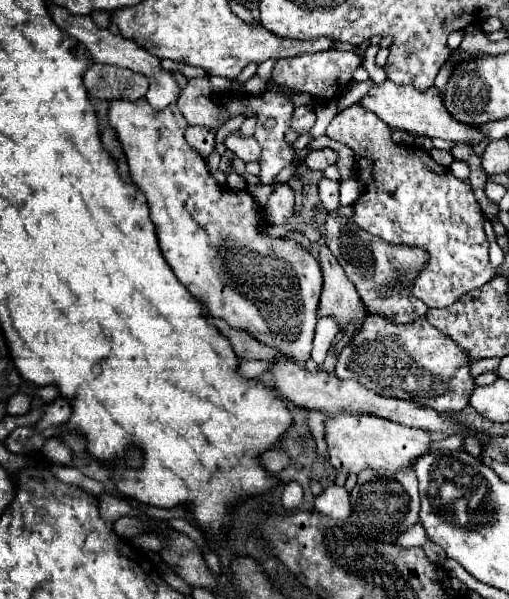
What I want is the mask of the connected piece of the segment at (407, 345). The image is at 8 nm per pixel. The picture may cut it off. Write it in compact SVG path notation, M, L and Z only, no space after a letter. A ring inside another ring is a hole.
M368 315L362 329L342 349L334 373L340 379L364 383L364 387L380 395L408 399L438 413L462 411L470 403L470 395L476 387L464 351L460 351L448 335L440 335L424 317L396 325L378 315Z

